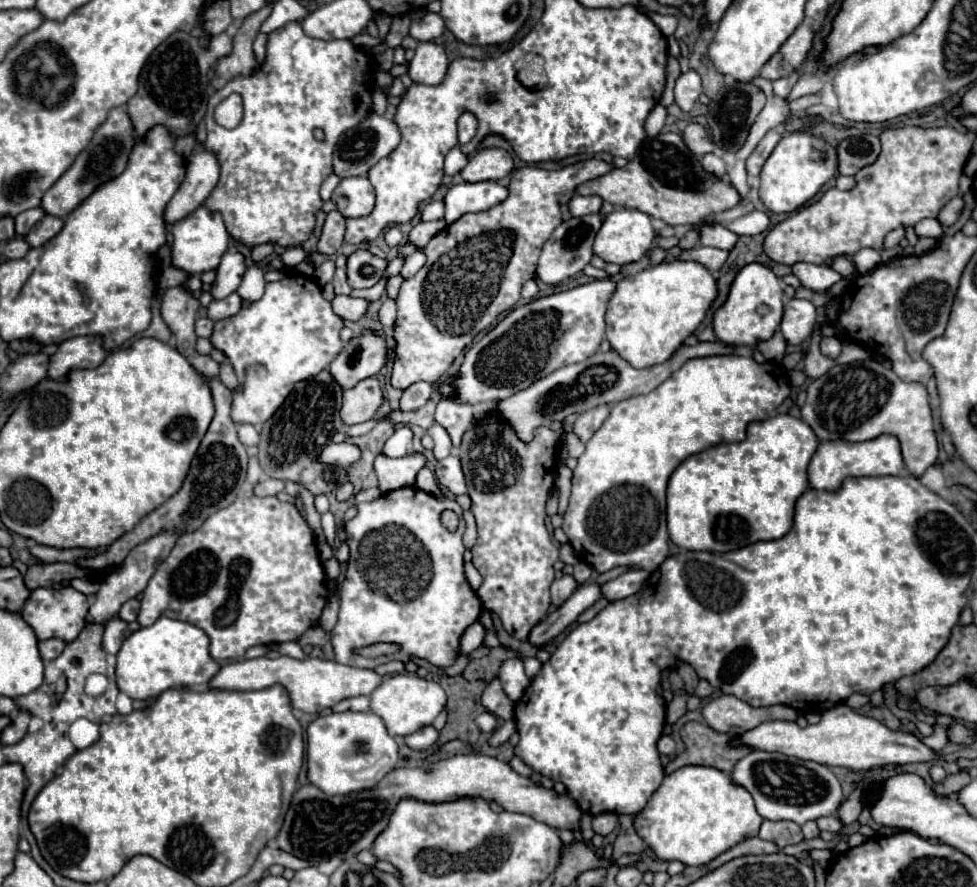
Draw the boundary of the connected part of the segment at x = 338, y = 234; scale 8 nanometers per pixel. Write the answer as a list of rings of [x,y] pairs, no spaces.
[[[330,211],[326,215],[326,223],[318,243],[320,253],[334,255],[340,249],[340,245],[344,243],[344,225],[346,225],[346,219],[338,211]]]

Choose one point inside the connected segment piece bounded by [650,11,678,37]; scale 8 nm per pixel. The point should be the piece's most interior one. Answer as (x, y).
(667, 25)

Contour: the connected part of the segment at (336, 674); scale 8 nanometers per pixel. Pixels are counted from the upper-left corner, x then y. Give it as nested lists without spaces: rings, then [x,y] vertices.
[[[260,657],[252,661],[236,661],[224,665],[218,671],[218,675],[210,681],[210,687],[228,689],[228,691],[254,691],[254,689],[266,689],[276,683],[288,689],[292,705],[296,709],[302,709],[304,713],[320,713],[322,709],[334,707],[338,701],[344,701],[348,697],[370,695],[382,683],[382,677],[372,669],[348,667],[320,657],[306,657],[306,659]]]

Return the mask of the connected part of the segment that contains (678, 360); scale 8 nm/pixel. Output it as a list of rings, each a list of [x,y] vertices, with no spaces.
[[[720,341],[698,343],[694,347],[682,345],[666,363],[652,365],[652,367],[646,367],[646,369],[634,369],[616,351],[608,351],[608,353],[598,351],[592,357],[588,357],[586,361],[562,367],[562,369],[554,371],[552,375],[546,375],[544,379],[538,379],[536,383],[532,383],[532,387],[524,389],[524,391],[518,391],[516,395],[504,399],[502,403],[498,403],[498,411],[500,411],[502,419],[514,427],[514,431],[518,433],[518,437],[522,441],[530,441],[534,429],[540,427],[540,425],[550,425],[552,421],[562,421],[570,413],[584,413],[584,411],[590,411],[592,407],[602,405],[602,403],[614,405],[622,399],[632,397],[632,395],[650,393],[664,379],[668,379],[676,369],[680,369],[688,359],[724,355],[724,353],[732,353],[732,351],[734,351],[732,347],[726,347]]]

